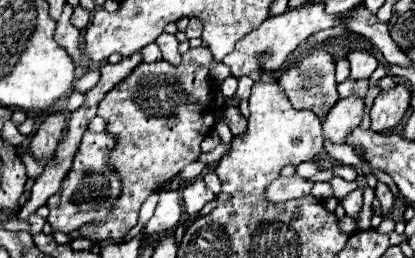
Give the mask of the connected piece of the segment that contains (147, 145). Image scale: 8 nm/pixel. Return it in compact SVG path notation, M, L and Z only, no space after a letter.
M206 46L190 48L176 68L164 60L154 64L142 62L104 96L98 106L98 116L106 120L106 132L116 138L116 146L110 152L110 166L120 176L122 192L106 220L80 228L90 240L120 242L136 226L140 206L146 198L200 156L200 142L214 126L214 86L208 76L210 62L212 54Z

